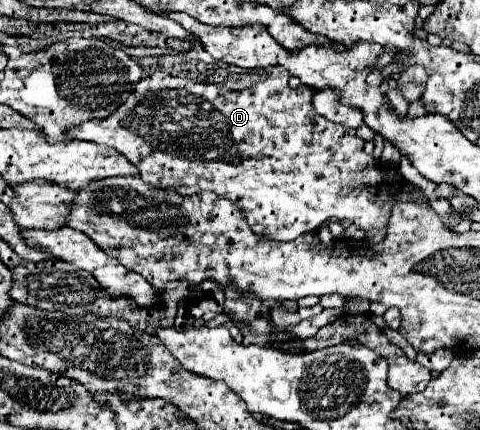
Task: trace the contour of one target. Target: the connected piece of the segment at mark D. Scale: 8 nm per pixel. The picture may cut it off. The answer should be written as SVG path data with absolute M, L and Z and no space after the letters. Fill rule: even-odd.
M279 66L273 68L263 82L241 92L231 92L217 84L197 84L189 78L155 70L141 76L133 94L129 94L129 98L109 118L81 122L81 126L69 128L67 136L115 148L135 164L141 178L155 188L175 190L183 196L213 190L215 194L229 198L237 204L257 234L277 242L299 238L331 220L357 224L365 232L385 230L397 196L407 188L417 200L427 202L419 188L409 186L397 174L395 166L381 166L373 156L365 154L363 142L357 138L353 128L333 124L319 116L311 106L313 94L315 90L309 86L291 88L289 72ZM371 176L385 178L381 178L377 186L367 186Z

